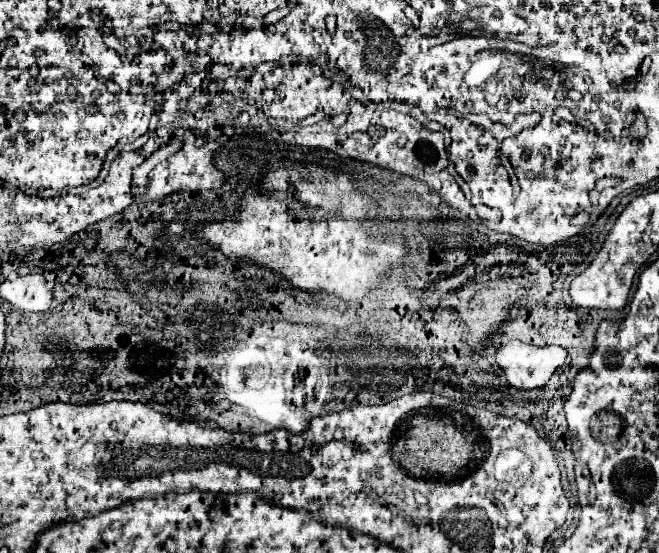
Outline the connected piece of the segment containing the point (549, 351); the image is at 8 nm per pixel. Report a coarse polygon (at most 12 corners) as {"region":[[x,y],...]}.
{"region":[[508,341],[498,363],[510,385],[542,387],[568,357],[558,345]]}

